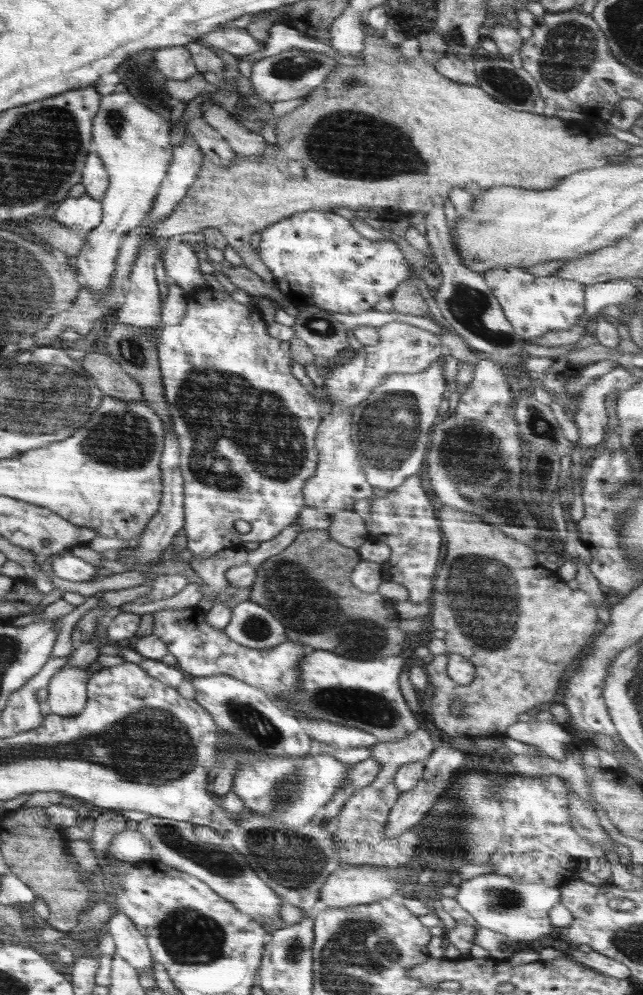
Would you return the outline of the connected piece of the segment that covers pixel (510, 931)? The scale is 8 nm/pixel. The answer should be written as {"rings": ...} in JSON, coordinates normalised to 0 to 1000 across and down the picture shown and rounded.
{"rings":[[[767,877],[725,884],[712,890],[708,904],[734,920],[742,930],[778,937],[790,944],[827,949],[852,943],[862,937],[852,916],[871,907],[872,898],[868,890],[857,892],[846,888],[813,888],[792,880]]]}

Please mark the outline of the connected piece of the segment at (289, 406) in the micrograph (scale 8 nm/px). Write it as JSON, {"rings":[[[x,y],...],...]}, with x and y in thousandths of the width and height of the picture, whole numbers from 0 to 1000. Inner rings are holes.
{"rings":[[[319,289],[316,291],[311,291],[311,293],[303,295],[295,295],[289,298],[289,315],[286,315],[286,319],[283,320],[283,323],[278,324],[278,326],[274,326],[272,328],[261,328],[255,331],[250,331],[250,334],[247,336],[247,339],[244,341],[244,349],[246,349],[246,361],[247,361],[247,370],[252,377],[252,385],[255,390],[255,399],[258,402],[258,405],[261,406],[261,414],[264,414],[264,420],[269,424],[269,430],[274,434],[274,437],[277,438],[277,446],[280,448],[280,459],[278,459],[278,470],[285,478],[286,486],[285,486],[285,511],[288,515],[288,528],[286,528],[286,535],[289,535],[289,541],[291,541],[291,551],[299,555],[299,562],[302,561],[323,561],[325,559],[333,559],[336,555],[342,555],[342,553],[348,553],[351,551],[361,551],[361,553],[373,553],[373,551],[379,551],[376,547],[379,545],[414,545],[414,543],[423,543],[429,538],[435,537],[435,534],[442,533],[445,529],[453,528],[460,520],[463,515],[474,511],[473,507],[473,497],[470,497],[470,488],[473,488],[476,482],[482,480],[482,478],[488,478],[488,475],[491,473],[495,464],[496,464],[496,457],[493,454],[491,447],[488,447],[488,442],[491,440],[491,434],[495,432],[495,428],[499,423],[498,418],[498,410],[499,410],[499,402],[496,400],[490,400],[490,398],[485,398],[481,396],[474,390],[470,388],[470,386],[460,382],[460,380],[454,377],[454,358],[451,355],[451,346],[448,343],[435,343],[429,342],[429,340],[423,340],[420,336],[417,335],[417,326],[409,322],[409,318],[406,315],[406,312],[400,309],[398,306],[390,306],[387,309],[376,305],[370,305],[358,294],[348,290],[348,291],[333,291],[328,289]],[[367,523],[379,523],[379,525],[386,525],[389,527],[390,531],[387,535],[383,535],[379,537],[375,537],[373,535],[367,534],[364,532],[364,525]]]}

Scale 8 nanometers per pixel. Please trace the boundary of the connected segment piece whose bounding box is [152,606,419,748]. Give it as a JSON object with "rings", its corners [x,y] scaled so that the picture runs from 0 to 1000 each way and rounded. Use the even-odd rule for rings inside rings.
{"rings":[[[320,610],[289,613],[249,613],[240,615],[236,637],[258,646],[261,655],[277,663],[275,671],[297,679],[361,679],[386,689],[404,691],[463,723],[487,744],[513,748],[516,752],[575,751],[586,746],[619,746],[644,736],[652,727],[628,704],[619,681],[631,662],[622,658],[579,663],[535,661],[509,653],[485,653],[470,646],[445,642],[417,652],[390,652],[358,643],[348,633],[330,631],[320,625]]]}

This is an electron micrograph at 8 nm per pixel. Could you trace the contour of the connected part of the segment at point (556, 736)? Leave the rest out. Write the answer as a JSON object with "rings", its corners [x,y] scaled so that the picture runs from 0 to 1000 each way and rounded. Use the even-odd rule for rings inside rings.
{"rings":[[[834,722],[821,726],[802,725],[787,733],[787,740],[830,749],[858,764],[877,764],[888,746],[888,737],[862,723],[846,726]]]}

